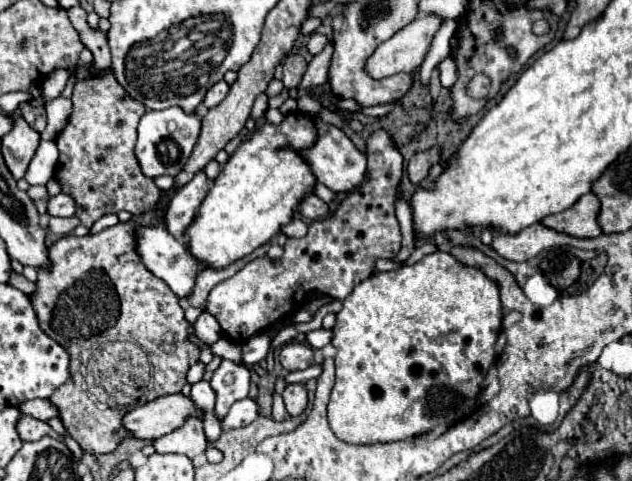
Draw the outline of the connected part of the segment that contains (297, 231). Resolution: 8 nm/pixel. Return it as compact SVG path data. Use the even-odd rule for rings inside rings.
M292 217L290 223L286 223L280 231L286 235L286 237L304 237L306 235L306 223L300 219L300 217Z

